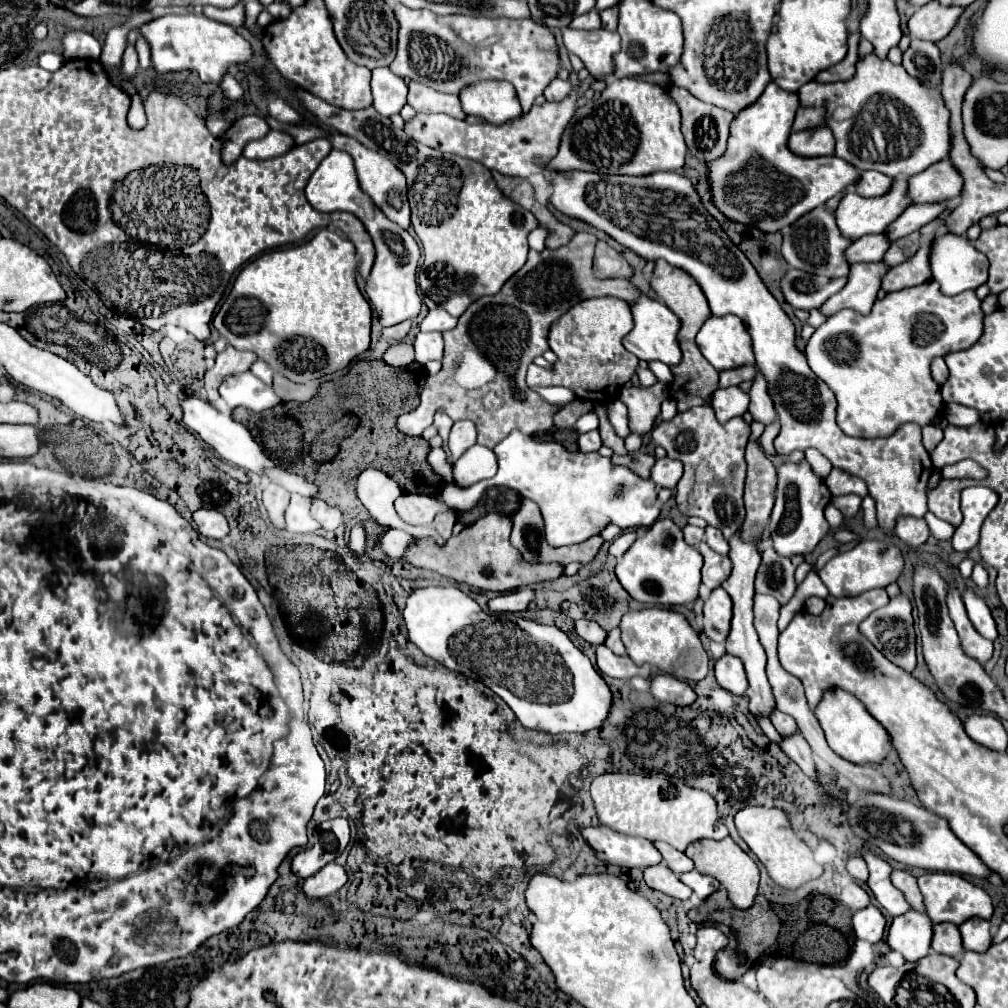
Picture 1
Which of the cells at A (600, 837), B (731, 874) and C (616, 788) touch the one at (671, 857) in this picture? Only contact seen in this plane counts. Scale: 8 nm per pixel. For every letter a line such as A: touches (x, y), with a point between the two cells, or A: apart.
A: touches (658, 851)
B: touches (689, 858)
C: touches (669, 844)

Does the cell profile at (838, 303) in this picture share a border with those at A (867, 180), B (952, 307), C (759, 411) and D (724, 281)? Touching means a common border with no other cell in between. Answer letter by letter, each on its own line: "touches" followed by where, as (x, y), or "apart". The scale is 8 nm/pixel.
A: apart
B: touches (854, 311)
C: apart
D: apart

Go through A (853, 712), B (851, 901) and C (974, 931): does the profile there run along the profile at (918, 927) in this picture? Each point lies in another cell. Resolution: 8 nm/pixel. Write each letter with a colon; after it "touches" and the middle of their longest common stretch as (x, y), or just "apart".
A: apart
B: apart
C: apart

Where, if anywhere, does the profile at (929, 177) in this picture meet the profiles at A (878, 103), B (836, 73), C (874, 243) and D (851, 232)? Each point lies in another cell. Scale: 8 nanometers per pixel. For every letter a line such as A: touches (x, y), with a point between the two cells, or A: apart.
A: touches (927, 167)
B: apart
C: apart
D: touches (905, 192)

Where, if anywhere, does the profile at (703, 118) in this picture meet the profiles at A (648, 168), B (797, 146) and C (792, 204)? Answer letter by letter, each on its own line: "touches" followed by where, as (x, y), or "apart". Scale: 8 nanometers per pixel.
A: touches (678, 109)
B: apart
C: touches (726, 144)

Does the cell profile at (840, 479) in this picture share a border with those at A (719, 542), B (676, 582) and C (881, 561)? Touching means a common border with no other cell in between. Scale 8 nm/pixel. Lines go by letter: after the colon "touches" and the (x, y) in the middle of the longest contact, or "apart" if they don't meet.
A: apart
B: apart
C: apart

